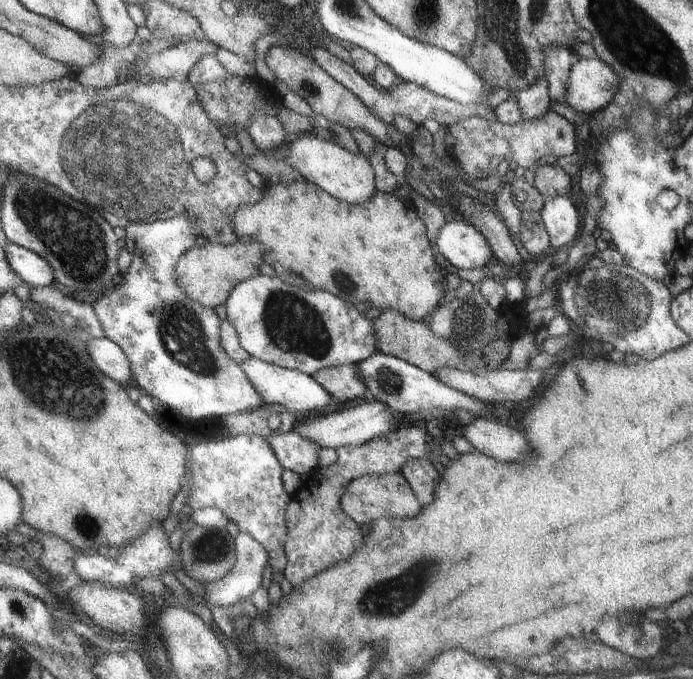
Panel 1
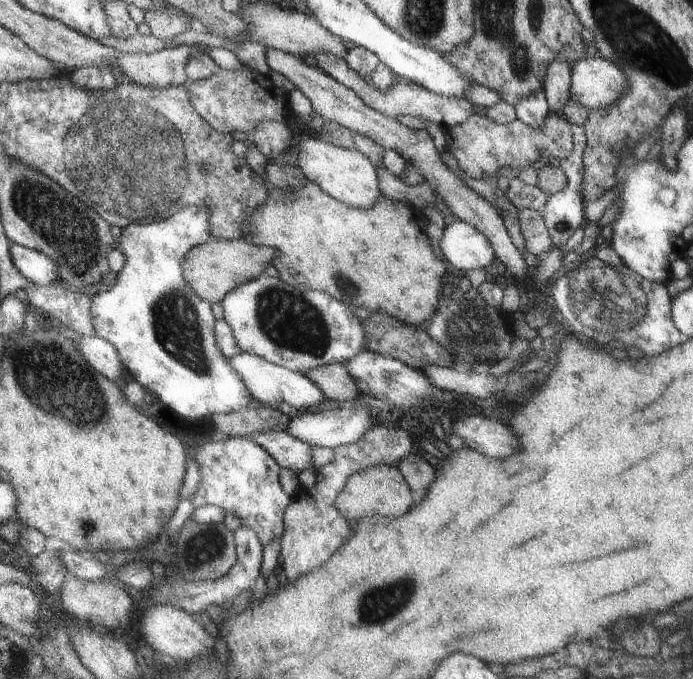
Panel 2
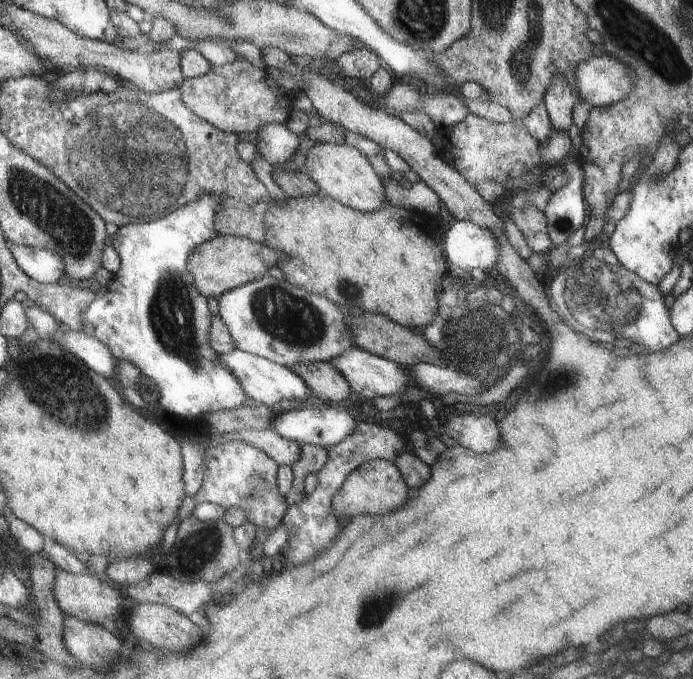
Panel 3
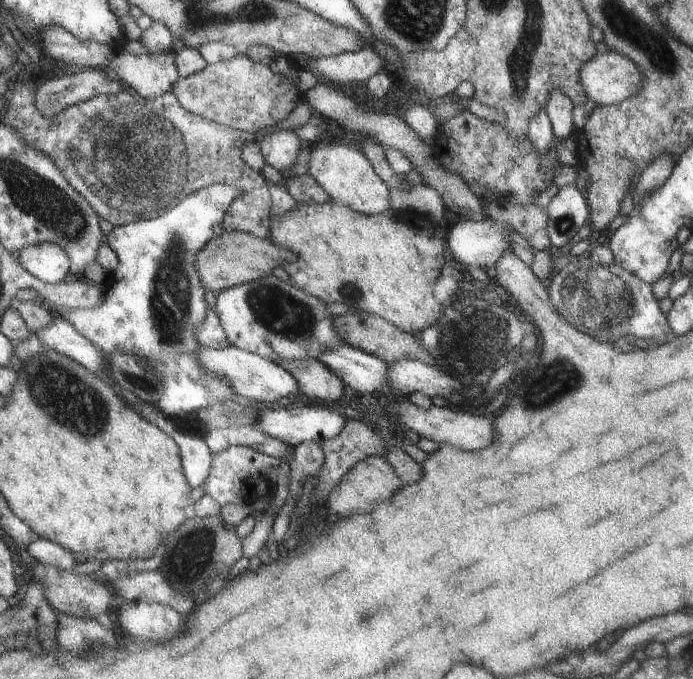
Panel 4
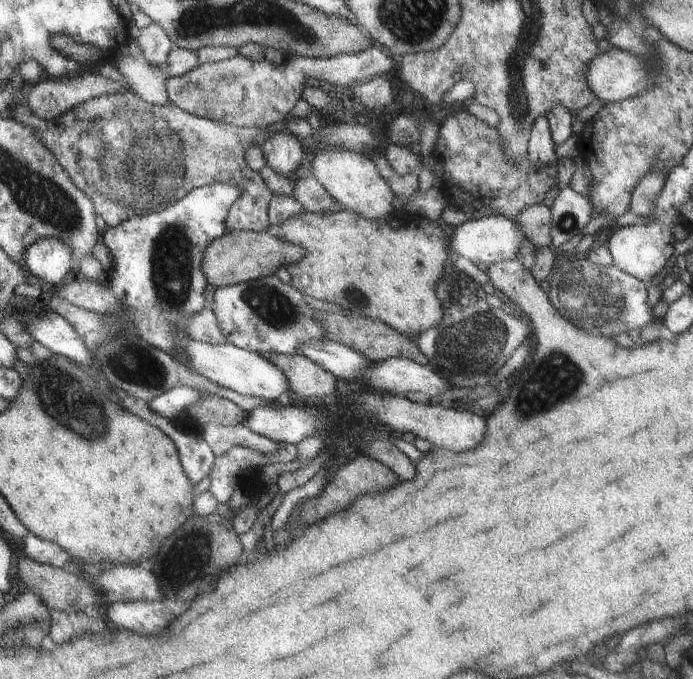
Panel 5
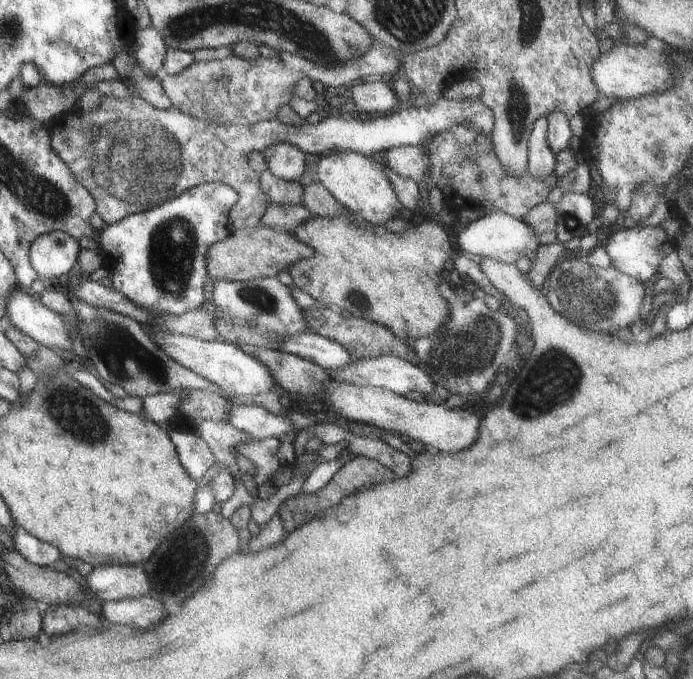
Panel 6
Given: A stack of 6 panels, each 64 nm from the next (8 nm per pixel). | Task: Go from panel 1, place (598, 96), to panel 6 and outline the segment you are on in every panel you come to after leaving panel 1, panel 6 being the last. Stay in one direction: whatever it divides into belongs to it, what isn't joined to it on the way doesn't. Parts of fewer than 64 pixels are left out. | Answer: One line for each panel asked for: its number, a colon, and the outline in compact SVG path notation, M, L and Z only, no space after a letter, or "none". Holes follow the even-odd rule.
2: M583 58L571 66L571 102L591 110L611 106L625 92L623 72L605 58Z
3: M603 54L603 56L591 56L587 62L575 66L573 82L575 82L577 100L585 100L591 108L609 108L615 102L621 102L631 92L633 72L625 68L625 64L619 62L617 58Z
4: M605 52L581 66L579 82L587 100L597 106L615 106L639 92L643 76L629 58L617 52Z
5: M617 48L599 54L599 58L593 58L585 70L585 80L587 80L591 94L597 100L607 102L607 106L615 106L617 102L629 100L629 98L649 90L653 84L653 76L647 70L647 66L639 60L639 56L635 58L633 54L629 54L625 50L617 50Z
6: M615 44L611 50L603 52L591 66L591 80L595 88L601 92L601 98L633 100L639 96L665 92L671 86L673 64L665 60L665 52L657 52L647 46L623 46Z

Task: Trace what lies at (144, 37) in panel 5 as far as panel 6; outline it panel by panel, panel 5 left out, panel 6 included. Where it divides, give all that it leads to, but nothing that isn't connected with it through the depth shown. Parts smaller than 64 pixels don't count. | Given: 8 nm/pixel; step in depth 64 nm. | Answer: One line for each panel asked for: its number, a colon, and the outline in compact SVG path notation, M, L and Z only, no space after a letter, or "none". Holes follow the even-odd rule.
6: M153 26L145 30L137 30L135 42L135 58L137 64L151 76L159 76L167 62L167 52L171 50L165 34Z

